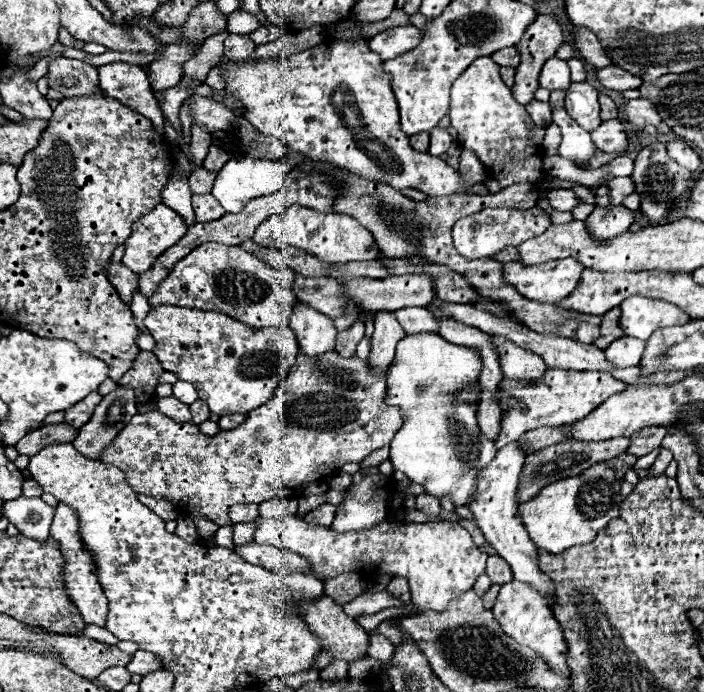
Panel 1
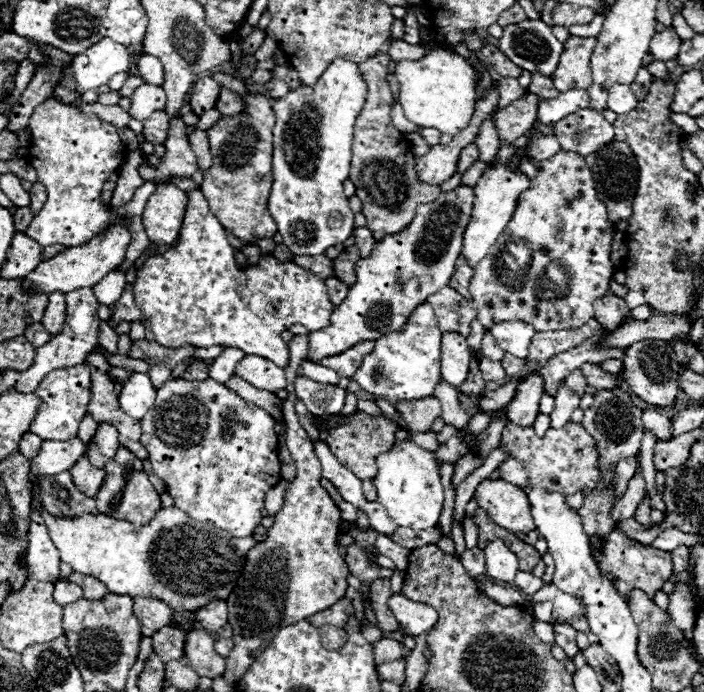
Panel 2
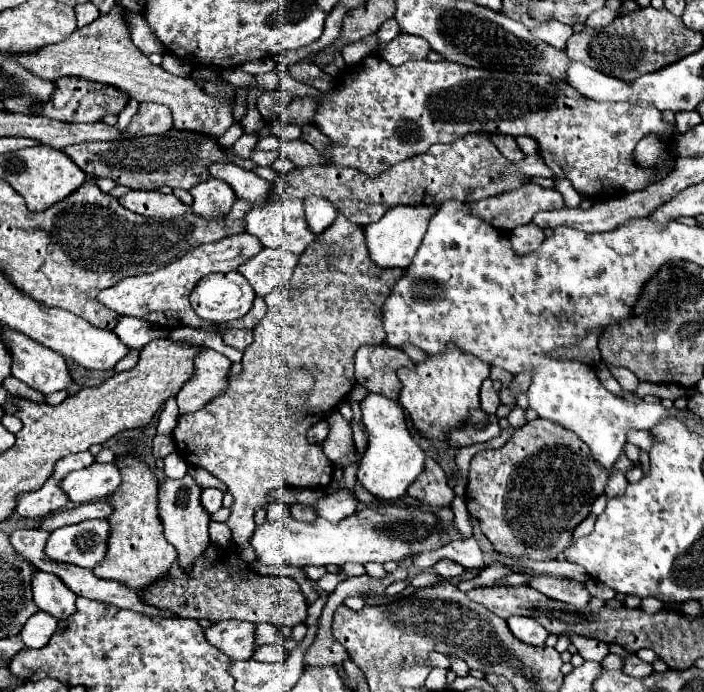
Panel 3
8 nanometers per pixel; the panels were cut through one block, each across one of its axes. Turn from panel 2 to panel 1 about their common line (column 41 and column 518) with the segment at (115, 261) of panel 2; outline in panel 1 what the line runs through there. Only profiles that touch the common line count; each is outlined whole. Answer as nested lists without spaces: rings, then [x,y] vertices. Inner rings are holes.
[[[576,258],[550,260],[536,266],[522,266],[520,262],[504,264],[508,284],[512,284],[524,298],[542,304],[558,304],[568,298],[568,294],[576,290],[584,270],[586,266]]]

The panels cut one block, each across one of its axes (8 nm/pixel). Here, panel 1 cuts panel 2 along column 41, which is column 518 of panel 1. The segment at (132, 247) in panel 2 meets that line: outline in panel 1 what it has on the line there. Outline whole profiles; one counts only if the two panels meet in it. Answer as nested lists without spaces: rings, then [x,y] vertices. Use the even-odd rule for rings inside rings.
[[[490,56],[476,58],[474,64],[452,84],[448,116],[462,146],[476,152],[502,188],[518,182],[534,184],[542,176],[542,156],[536,156],[540,154],[540,148],[528,140],[528,132],[534,124],[526,108],[516,104],[510,96],[510,88],[500,80],[500,66],[492,62]],[[486,208],[468,218],[458,220],[452,230],[452,240],[454,240],[458,254],[462,254],[468,260],[478,260],[478,258],[490,258],[492,254],[496,254],[498,250],[506,246],[516,246],[524,240],[540,236],[550,224],[552,222],[542,208],[530,208],[530,210]]]

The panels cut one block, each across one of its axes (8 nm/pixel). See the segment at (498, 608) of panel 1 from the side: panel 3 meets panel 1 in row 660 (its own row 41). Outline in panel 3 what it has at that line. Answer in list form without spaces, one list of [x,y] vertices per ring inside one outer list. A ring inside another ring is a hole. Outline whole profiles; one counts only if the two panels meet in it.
[[[550,20],[550,22],[542,22],[538,28],[532,30],[532,34],[544,42],[548,42],[554,48],[564,48],[566,40],[572,36],[572,28],[568,24]]]

